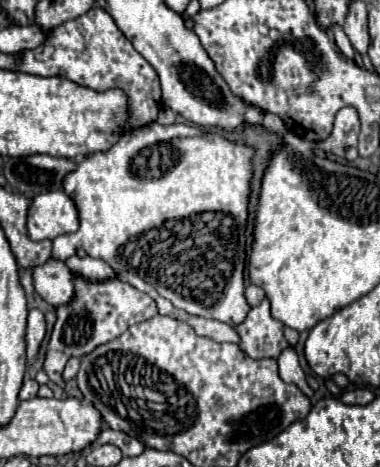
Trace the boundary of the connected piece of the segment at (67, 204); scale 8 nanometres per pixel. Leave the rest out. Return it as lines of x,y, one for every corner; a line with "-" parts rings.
50,190
32,198
28,208
28,236
38,240
54,240
60,234
76,232
78,218
74,202
62,190

